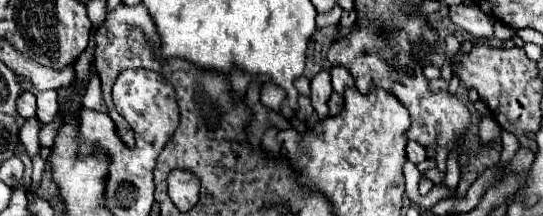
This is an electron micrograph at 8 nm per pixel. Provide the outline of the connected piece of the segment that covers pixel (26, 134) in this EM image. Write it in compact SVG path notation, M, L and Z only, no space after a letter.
M28 119L24 123L24 127L20 129L20 141L24 143L30 157L34 157L38 153L38 129L40 129L40 125L36 119Z

